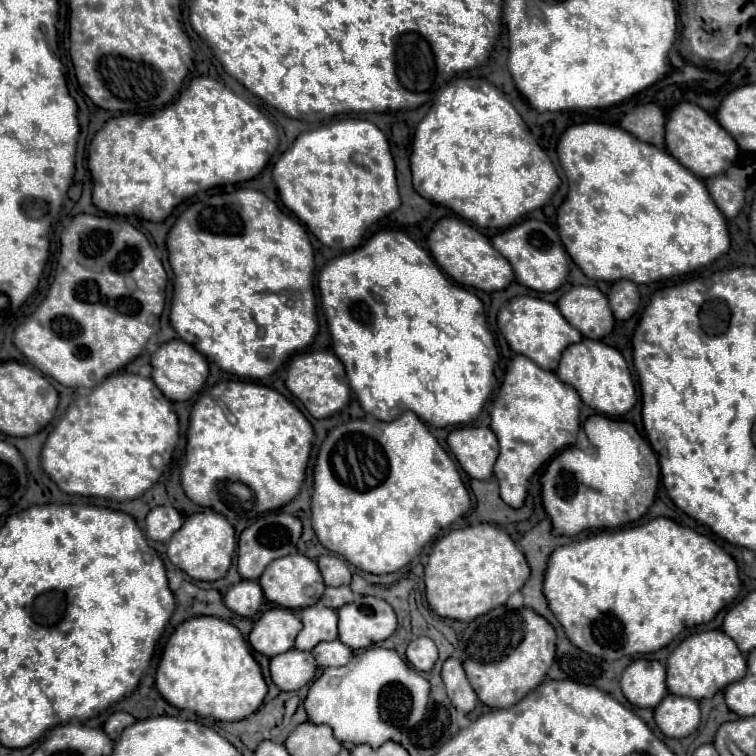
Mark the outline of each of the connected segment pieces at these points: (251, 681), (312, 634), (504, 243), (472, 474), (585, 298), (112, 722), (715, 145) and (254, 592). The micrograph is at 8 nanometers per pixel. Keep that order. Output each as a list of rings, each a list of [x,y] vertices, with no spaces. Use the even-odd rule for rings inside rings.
[[[195,616],[177,626],[173,636],[165,644],[155,676],[155,686],[171,706],[179,710],[191,710],[205,718],[211,716],[215,720],[243,720],[261,706],[267,694],[267,684],[261,674],[261,668],[247,650],[247,642],[241,632],[233,624],[215,616]]]
[[[315,604],[301,612],[303,630],[297,634],[297,650],[313,650],[323,640],[337,640],[337,612],[333,608]]]
[[[525,220],[515,224],[491,238],[493,246],[503,254],[503,258],[511,264],[515,280],[535,292],[555,292],[569,274],[567,268],[567,252],[559,240],[559,234],[545,222]]]
[[[485,426],[455,428],[449,434],[447,444],[469,478],[489,480],[493,476],[493,466],[499,456],[499,444],[491,428]]]
[[[573,286],[559,298],[557,308],[583,338],[601,340],[613,330],[615,318],[607,296],[595,286]]]
[[[115,712],[115,714],[111,714],[107,718],[103,730],[107,732],[107,736],[111,736],[111,740],[117,740],[121,736],[121,732],[127,726],[131,726],[131,724],[135,724],[135,718],[131,714],[127,714],[127,712]]]
[[[679,104],[669,114],[667,130],[665,130],[665,144],[667,144],[667,152],[675,156],[675,160],[679,160],[679,164],[683,164],[697,178],[719,176],[737,158],[737,144],[731,138],[731,134],[725,132],[719,126],[719,122],[697,104]]]
[[[241,580],[237,584],[233,584],[227,594],[223,596],[225,604],[229,610],[233,610],[235,614],[241,616],[253,616],[257,614],[259,606],[263,604],[263,590],[257,582],[253,580]]]

